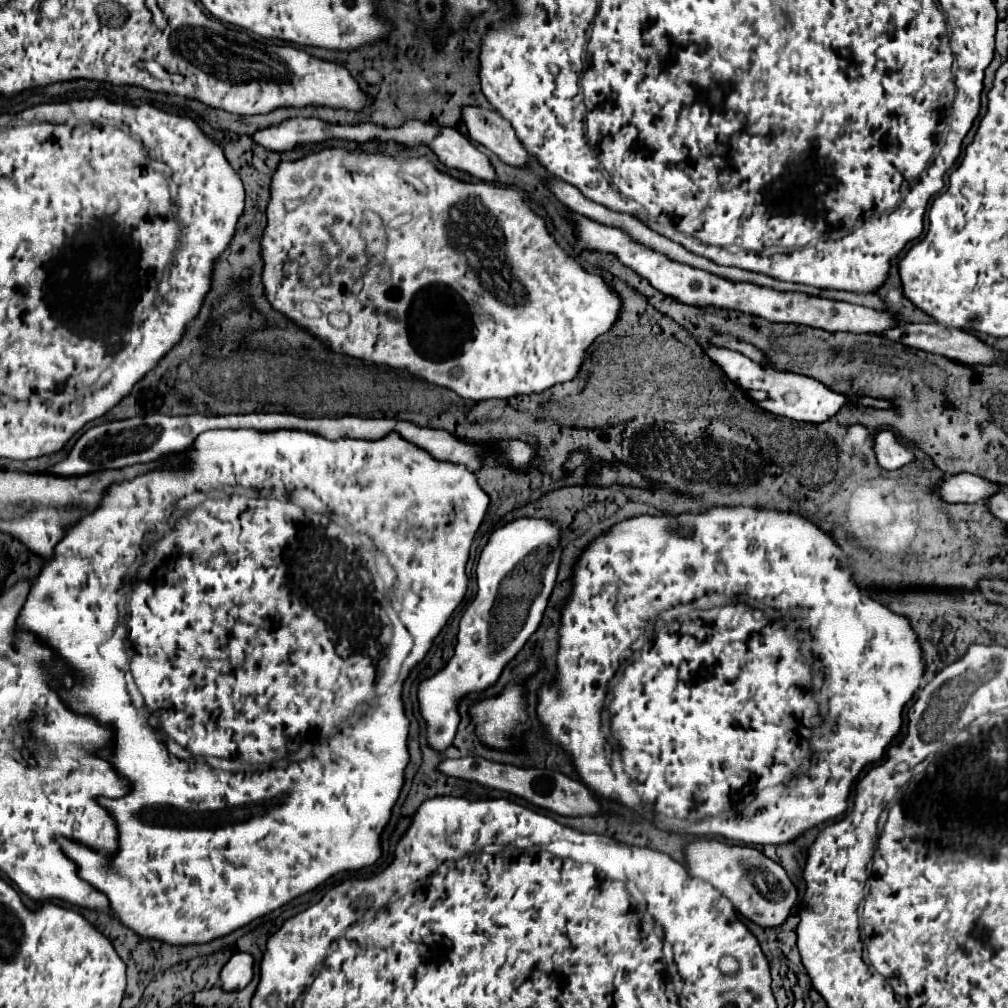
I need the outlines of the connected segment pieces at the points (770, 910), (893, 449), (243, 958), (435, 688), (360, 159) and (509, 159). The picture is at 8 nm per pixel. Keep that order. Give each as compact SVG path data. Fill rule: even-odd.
M702 838L694 840L682 850L688 874L692 878L700 878L708 884L712 884L716 890L720 890L722 896L732 900L734 908L748 920L756 922L758 926L772 928L780 926L790 910L796 904L796 886L790 882L786 870L766 858L760 850L740 846L740 844L726 844L714 838Z
M888 430L878 432L878 436L874 438L874 452L878 456L878 464L886 470L898 470L900 466L914 460L912 450L896 440L896 436Z
M234 952L234 956L226 962L226 966L222 968L222 990L226 992L234 992L234 990L242 990L250 984L254 972L252 972L254 960L250 954L244 952Z
M516 518L490 534L476 568L478 594L468 604L460 620L456 652L442 670L422 680L418 686L418 702L420 702L420 714L427 726L427 742L435 751L446 750L455 737L460 720L456 710L458 698L470 692L482 692L488 686L492 686L502 674L504 666L516 656L516 652L526 644L526 640L538 628L558 576L558 564L562 556L560 540L562 540L562 528L548 518Z
M324 148L320 152L312 152L310 156L306 156L302 160L282 162L278 166L278 172L274 174L270 194L272 194L270 204L266 208L266 232L262 238L262 258L264 258L262 282L264 282L266 296L272 302L272 306L276 310L280 310L282 314L286 314L288 318L292 318L298 326L306 328L308 332L312 332L314 336L324 340L330 348L336 348L336 352L358 354L356 358L362 358L362 360L368 360L374 364L388 364L390 368L406 368L412 374L416 374L416 376L420 376L436 386L446 386L446 388L454 390L462 398L472 398L472 400L510 398L516 394L542 392L554 384L562 384L562 382L572 380L578 374L578 368L584 360L588 346L596 340L596 336L604 334L606 328L610 328L610 324L614 324L614 320L618 318L618 312L620 312L618 294L598 274L588 274L588 272L584 274L580 264L572 266L572 262L576 262L574 258L570 258L570 256L564 258L566 252L548 234L544 220L530 210L528 202L520 196L520 192L516 192L512 188L496 188L496 186L490 186L484 182L464 184L464 182L460 182L444 172L438 172L436 166L430 164L430 160L426 156L418 158L418 160L402 160L402 158L384 156L378 152L366 154L360 150ZM366 210L378 212L378 216L384 220L386 232L388 232L388 268L390 268L390 282L388 284L378 282L380 266L372 266L366 272L360 272L370 262L370 256L364 252L366 240L360 234L360 226L366 222L364 220ZM398 218L404 218L404 222L392 224ZM346 230L350 230L350 234L348 234L350 248L348 250L346 250ZM356 280L364 282L362 290L358 294L348 290L348 286L352 286ZM336 310L348 312L350 322L344 328L336 326L336 332L334 332L332 324L326 324L326 320L328 320L328 314L336 312Z
M462 108L462 120L468 128L472 140L484 144L492 150L500 160L510 166L524 166L528 160L528 152L522 148L514 128L510 122L504 120L496 110L486 108Z

